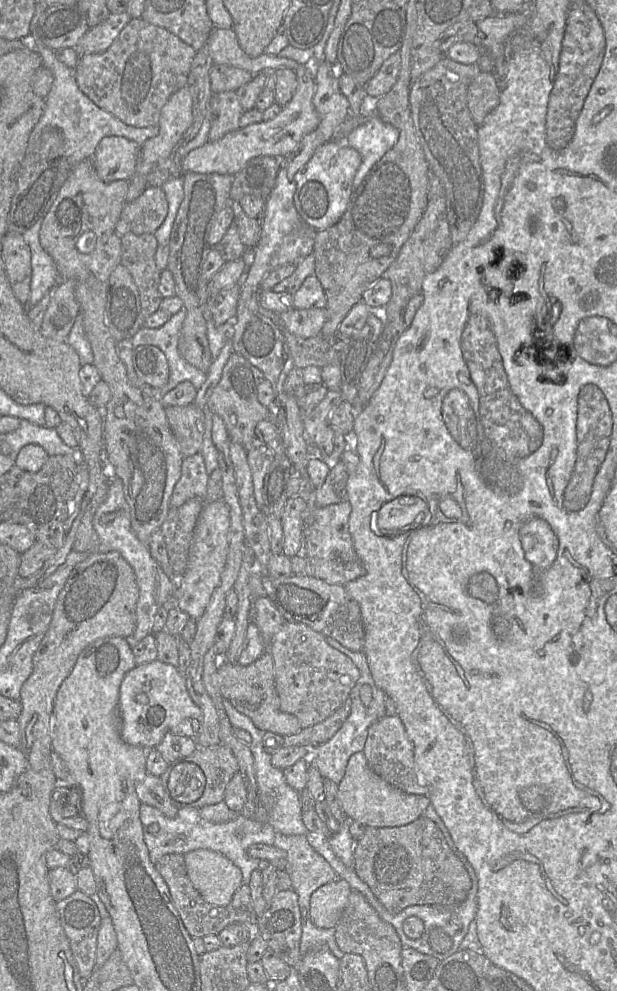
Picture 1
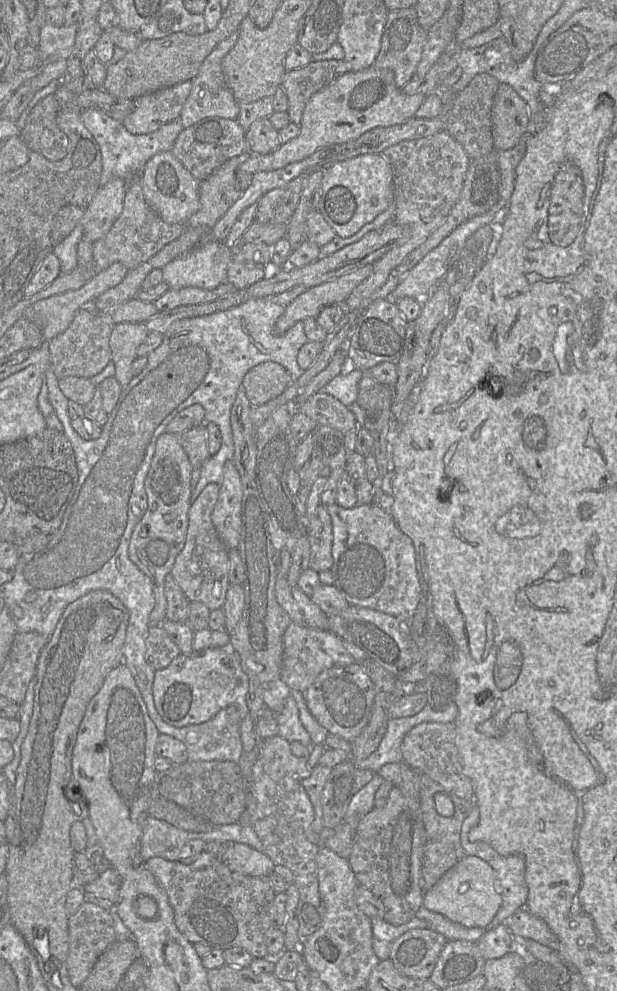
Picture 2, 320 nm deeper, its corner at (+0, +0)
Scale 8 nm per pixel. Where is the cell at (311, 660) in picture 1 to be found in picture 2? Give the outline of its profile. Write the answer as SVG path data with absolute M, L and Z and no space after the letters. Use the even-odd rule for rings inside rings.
M361 663L334 666L324 670L303 692L306 705L329 734L338 735L352 742L368 725L375 699L373 683Z

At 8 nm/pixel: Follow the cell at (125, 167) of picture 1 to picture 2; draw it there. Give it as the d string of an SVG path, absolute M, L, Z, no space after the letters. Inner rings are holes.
M115 177L98 188L80 221L87 240L94 243L109 232L122 213L126 187L123 179Z

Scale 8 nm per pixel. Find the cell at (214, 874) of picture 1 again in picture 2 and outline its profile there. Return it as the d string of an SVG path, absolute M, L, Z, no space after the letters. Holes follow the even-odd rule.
M227 843L222 861L231 871L246 876L268 876L275 868L275 863L266 854L242 843Z

